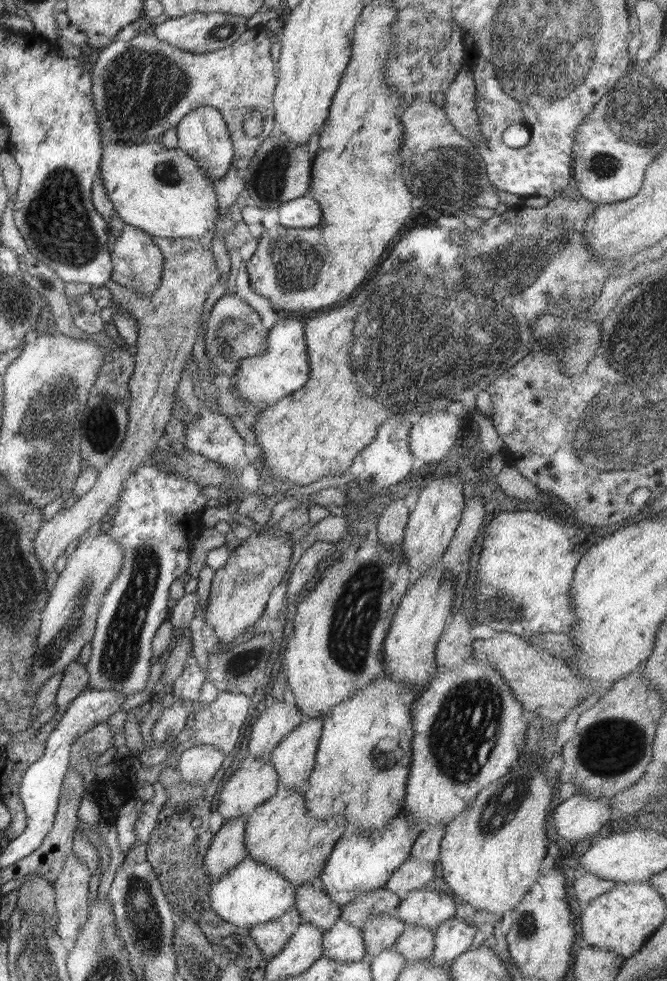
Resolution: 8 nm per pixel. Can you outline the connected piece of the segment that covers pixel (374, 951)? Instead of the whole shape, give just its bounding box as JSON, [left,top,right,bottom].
[362,914,407,962]

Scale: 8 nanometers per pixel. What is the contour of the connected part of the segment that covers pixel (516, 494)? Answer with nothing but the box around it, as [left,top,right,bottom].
[497,465,541,503]

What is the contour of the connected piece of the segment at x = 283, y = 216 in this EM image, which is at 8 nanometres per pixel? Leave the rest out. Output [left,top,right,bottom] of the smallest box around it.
[275,196,322,228]

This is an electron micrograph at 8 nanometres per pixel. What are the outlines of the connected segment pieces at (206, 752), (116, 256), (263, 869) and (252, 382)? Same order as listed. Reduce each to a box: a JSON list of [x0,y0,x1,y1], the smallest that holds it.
[[176,744,226,788],[110,224,164,297],[208,856,296,929],[233,317,310,409]]

